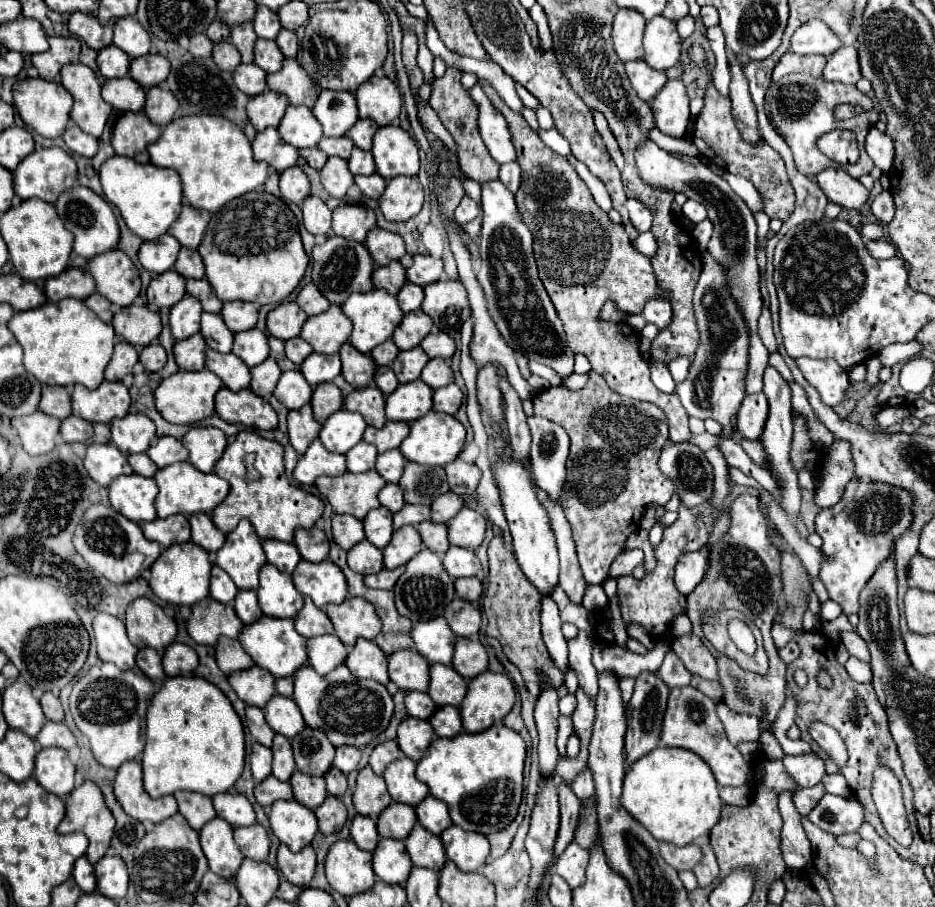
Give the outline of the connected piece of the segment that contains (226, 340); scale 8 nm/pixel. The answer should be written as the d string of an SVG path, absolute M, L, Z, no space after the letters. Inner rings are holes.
M217 313L201 315L201 333L211 349L229 353L233 349L233 333Z

